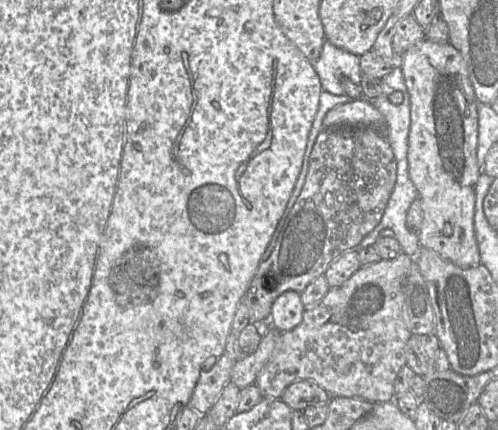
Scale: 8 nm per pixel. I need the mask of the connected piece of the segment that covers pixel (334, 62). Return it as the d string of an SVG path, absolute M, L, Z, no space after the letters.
M327 40L313 68L320 79L322 90L333 95L344 95L342 78L349 78L357 85L361 83L360 57L337 48Z

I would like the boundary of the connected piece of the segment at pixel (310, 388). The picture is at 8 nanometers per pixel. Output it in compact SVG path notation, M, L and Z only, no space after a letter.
M298 380L290 384L281 399L292 410L304 410L308 406L328 403L332 397L312 380Z

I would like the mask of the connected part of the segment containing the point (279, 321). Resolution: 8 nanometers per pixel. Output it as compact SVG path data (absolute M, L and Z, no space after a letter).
M289 290L282 293L272 304L269 325L281 332L297 327L303 318L305 306L301 293Z

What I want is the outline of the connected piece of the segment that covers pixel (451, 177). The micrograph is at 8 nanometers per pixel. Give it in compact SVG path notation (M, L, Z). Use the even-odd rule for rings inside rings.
M426 38L397 58L409 93L411 125L408 136L408 172L418 191L423 210L423 221L418 231L422 248L436 251L444 259L460 267L481 264L475 236L474 215L476 185L482 172L477 162L478 101L469 78L466 64L457 49L449 42L436 43Z

